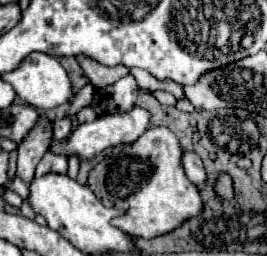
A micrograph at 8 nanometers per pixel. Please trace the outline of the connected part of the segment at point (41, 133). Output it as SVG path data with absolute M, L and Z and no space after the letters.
M41 117L39 123L29 131L29 135L23 139L19 147L19 157L17 157L17 177L29 183L35 173L35 165L39 159L47 153L47 147L51 143L51 123Z

